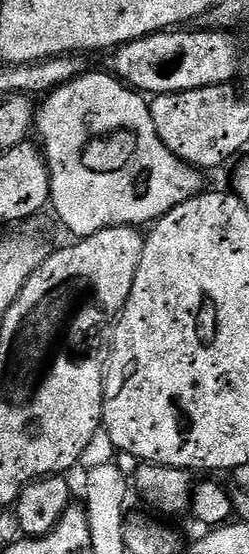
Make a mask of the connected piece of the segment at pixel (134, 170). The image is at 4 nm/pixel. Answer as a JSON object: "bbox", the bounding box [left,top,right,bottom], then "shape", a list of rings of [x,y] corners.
{"bbox":[33,69,205,239],"shape":[[[95,69],[90,75],[79,76],[67,84],[61,84],[60,87],[50,92],[42,100],[44,103],[38,104],[33,124],[34,134],[39,134],[37,143],[42,150],[43,159],[47,163],[47,172],[51,178],[50,210],[55,210],[56,217],[72,231],[72,236],[81,239],[89,237],[93,233],[101,233],[101,229],[109,229],[110,227],[142,228],[143,223],[147,223],[146,225],[154,224],[156,219],[160,219],[161,216],[169,213],[177,205],[189,201],[194,195],[200,194],[205,187],[203,184],[204,172],[200,168],[190,167],[185,161],[178,159],[161,141],[161,137],[157,133],[157,125],[153,125],[150,102],[140,92],[128,87],[125,83],[119,82],[114,74],[102,75],[100,71]]]}

